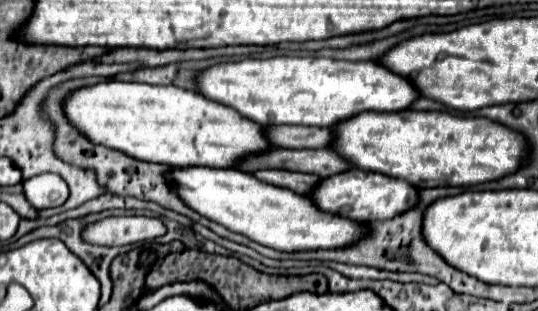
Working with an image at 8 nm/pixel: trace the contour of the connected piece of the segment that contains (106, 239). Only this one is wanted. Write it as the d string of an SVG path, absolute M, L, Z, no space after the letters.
M111 216L83 228L83 240L87 244L125 246L133 242L153 240L165 234L165 226L159 218L147 216Z

